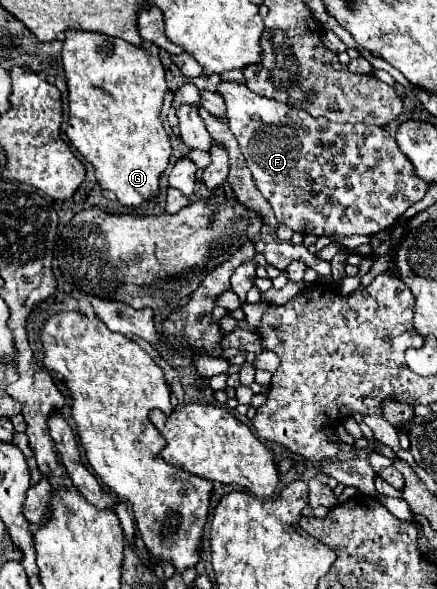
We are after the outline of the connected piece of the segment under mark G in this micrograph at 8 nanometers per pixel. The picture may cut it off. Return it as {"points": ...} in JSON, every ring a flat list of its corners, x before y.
{"points":[[66,31,62,63,70,91,66,135,80,155,94,165,98,185,112,191,120,205,140,207,158,197,158,181,172,153,160,117,166,93,158,47,136,47,102,33]]}

